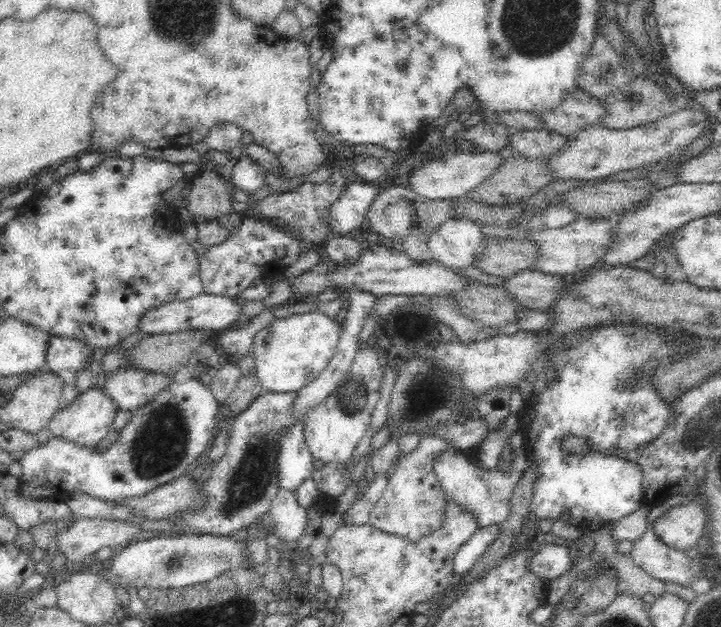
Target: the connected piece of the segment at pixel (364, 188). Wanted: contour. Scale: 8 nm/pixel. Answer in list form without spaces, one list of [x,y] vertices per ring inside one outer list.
[[[350,184],[328,209],[329,227],[334,236],[347,236],[358,229],[373,205],[374,199],[383,189],[383,184]]]

